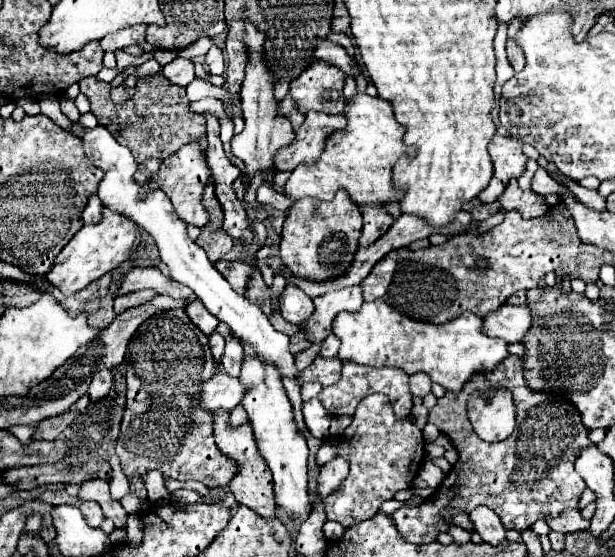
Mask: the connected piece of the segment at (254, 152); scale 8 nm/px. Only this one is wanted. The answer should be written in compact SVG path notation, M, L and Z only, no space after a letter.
M246 22L246 36L244 46L248 52L248 64L246 64L246 78L242 82L242 114L246 120L246 126L240 134L232 138L232 154L244 162L244 186L248 190L252 178L256 172L270 170L274 166L274 156L290 146L294 142L294 130L290 120L278 110L278 102L274 98L274 76L264 64L264 32L260 32L252 22Z

